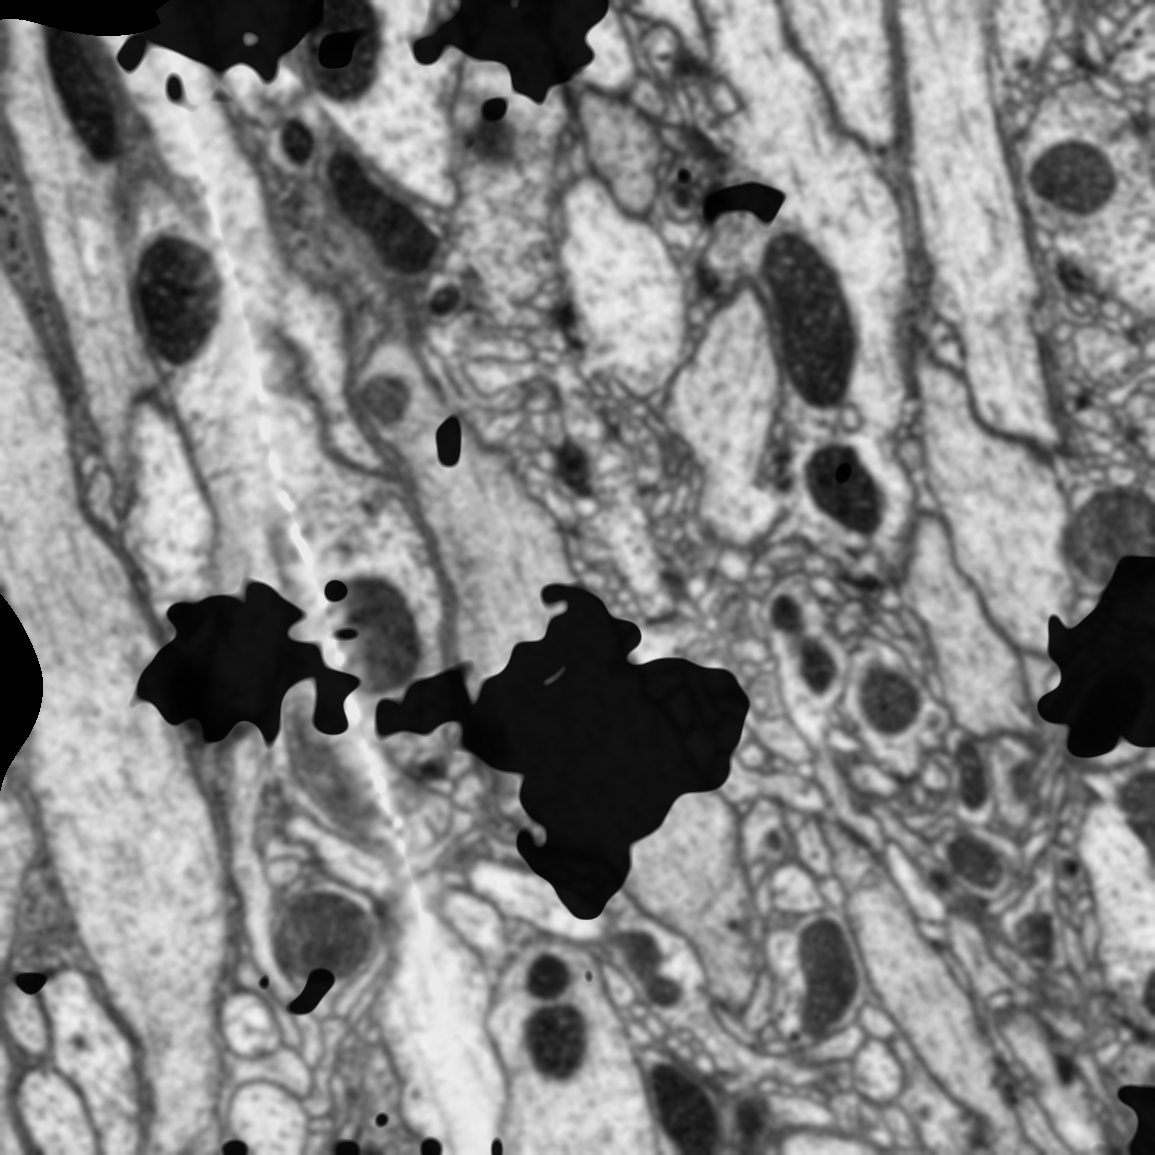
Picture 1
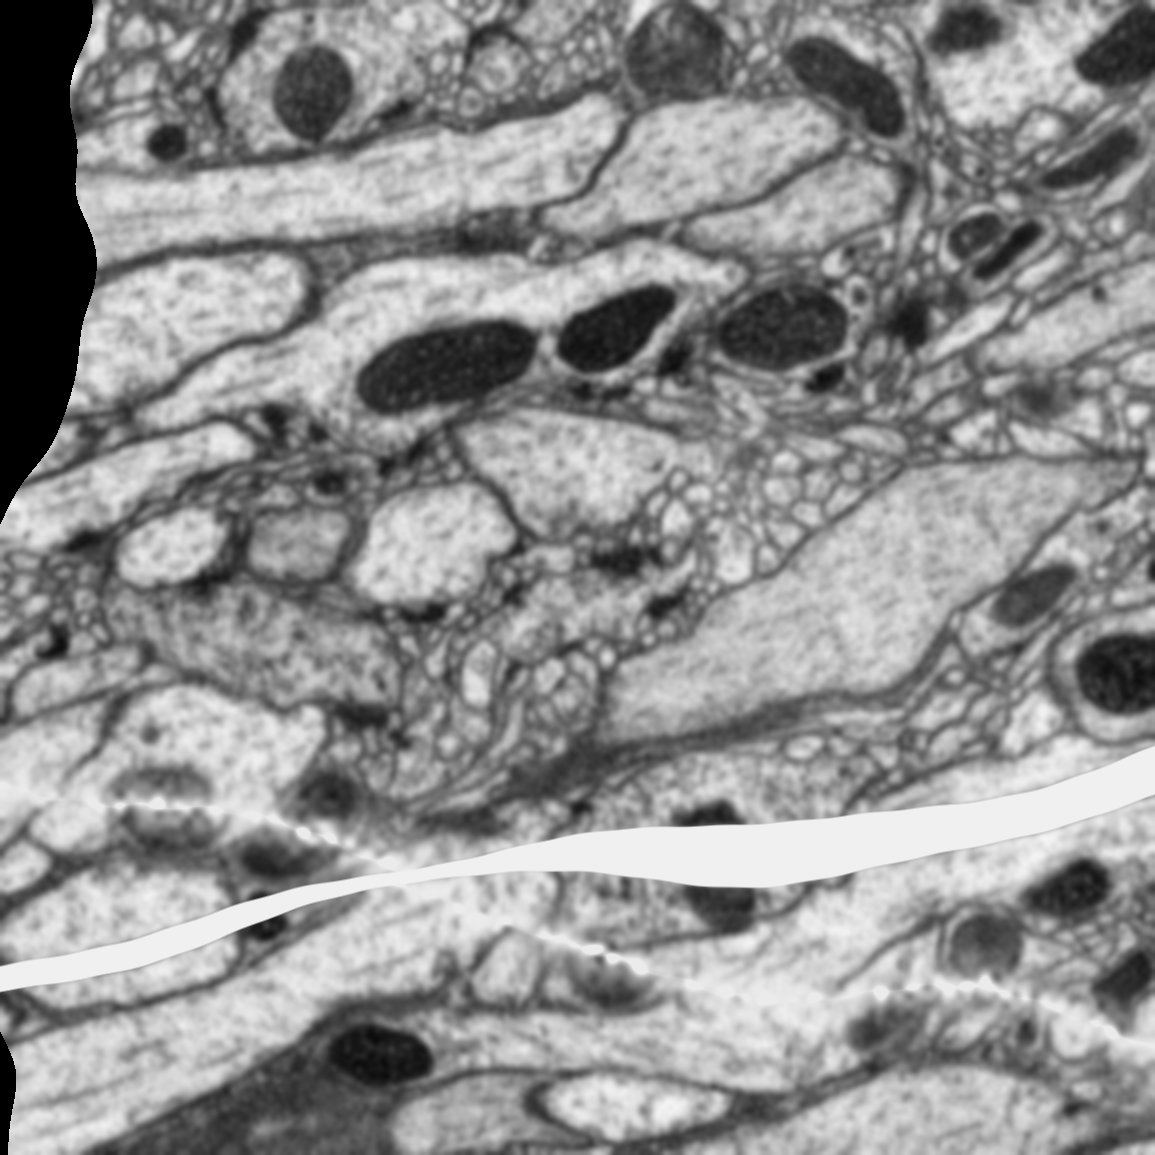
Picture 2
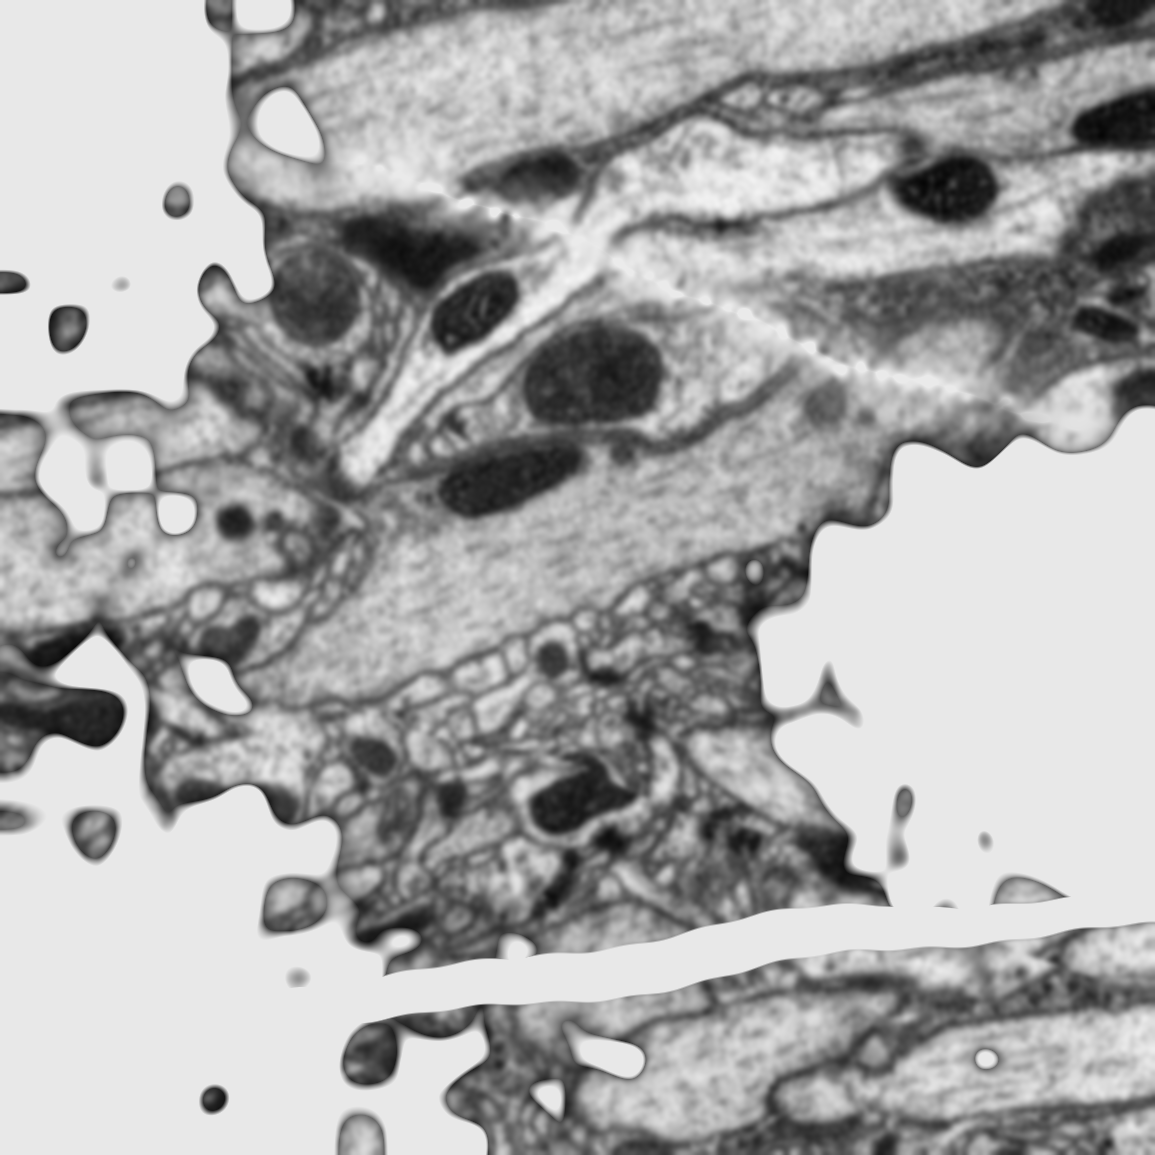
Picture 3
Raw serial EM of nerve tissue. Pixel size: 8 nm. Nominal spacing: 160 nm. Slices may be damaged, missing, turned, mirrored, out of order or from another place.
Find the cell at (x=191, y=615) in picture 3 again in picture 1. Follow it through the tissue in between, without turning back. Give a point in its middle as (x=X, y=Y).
(x=622, y=995)

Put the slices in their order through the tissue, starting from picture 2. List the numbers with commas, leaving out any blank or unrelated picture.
2, 1, 3

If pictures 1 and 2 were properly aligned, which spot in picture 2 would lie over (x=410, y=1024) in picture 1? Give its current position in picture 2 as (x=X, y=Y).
(x=1078, y=868)

